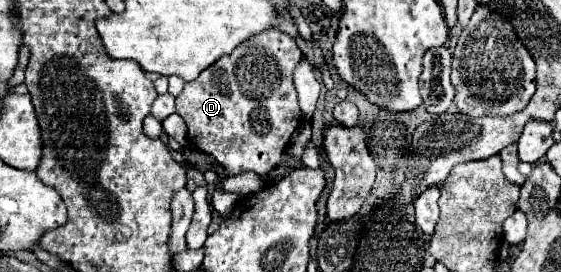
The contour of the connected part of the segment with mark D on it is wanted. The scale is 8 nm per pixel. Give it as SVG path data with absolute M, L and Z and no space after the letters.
M268 29L236 47L232 55L226 55L208 69L204 69L198 79L184 83L182 93L176 97L176 113L184 117L190 141L200 151L212 155L220 165L224 165L228 175L238 175L246 171L254 171L258 175L270 173L280 163L280 155L288 139L302 123L302 113L294 87L294 69L300 65L302 57L304 55L300 47L290 35L278 29Z

